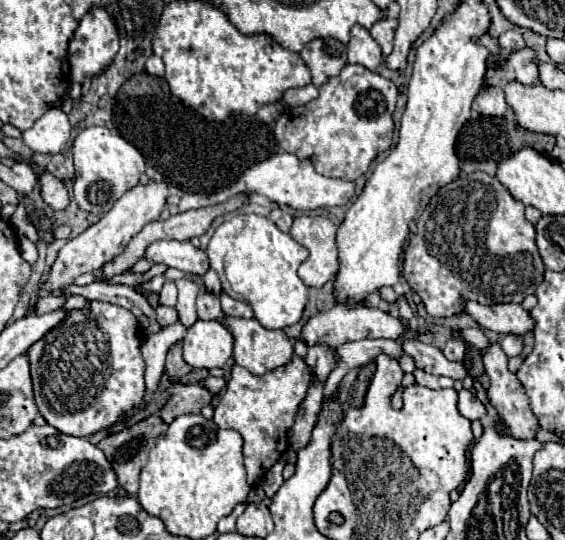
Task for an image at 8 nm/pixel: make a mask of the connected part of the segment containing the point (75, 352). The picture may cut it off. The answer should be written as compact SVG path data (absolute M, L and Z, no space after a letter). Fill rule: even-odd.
M93 301L87 311L71 311L59 327L39 339L27 351L27 355L31 363L33 393L39 413L51 427L65 435L87 437L101 429L109 429L125 411L131 411L143 401L145 363L141 355L139 321L135 319L135 315L131 315L131 311L119 305Z

